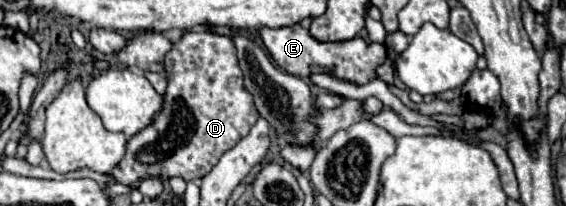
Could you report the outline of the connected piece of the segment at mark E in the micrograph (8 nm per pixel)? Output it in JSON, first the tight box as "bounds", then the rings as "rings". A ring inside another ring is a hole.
{"bounds":[261,24,387,86],"rings":[[[301,24],[287,26],[287,28],[261,28],[261,40],[263,40],[265,48],[269,50],[271,58],[277,62],[277,66],[299,78],[305,78],[305,76],[321,70],[323,74],[329,74],[339,80],[361,86],[361,84],[367,84],[367,82],[379,78],[377,66],[381,66],[387,58],[385,44],[367,42],[361,36],[355,36],[355,38],[349,38],[343,42],[321,42],[321,40],[313,38],[309,34],[309,30],[305,30]]]}

